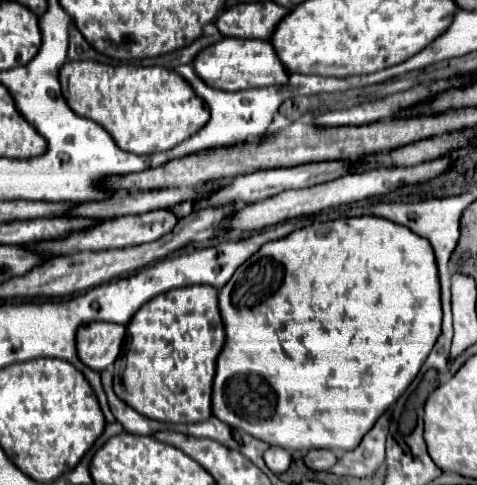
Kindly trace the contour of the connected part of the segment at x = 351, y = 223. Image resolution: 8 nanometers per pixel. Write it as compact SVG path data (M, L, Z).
M347 217L327 223L313 223L297 229L285 239L265 243L253 257L249 257L219 291L219 311L225 323L227 341L217 357L217 369L213 379L211 411L213 417L227 423L233 429L241 429L269 445L283 447L290 452L311 449L353 449L361 443L363 435L373 423L389 409L417 377L437 337L441 335L441 301L439 301L439 277L433 249L427 239L415 235L403 225L385 221L381 217Z

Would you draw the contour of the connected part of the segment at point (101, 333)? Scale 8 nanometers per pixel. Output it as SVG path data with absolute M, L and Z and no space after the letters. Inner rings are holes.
M93 321L81 325L75 335L79 359L93 371L105 371L117 359L125 339L125 327Z

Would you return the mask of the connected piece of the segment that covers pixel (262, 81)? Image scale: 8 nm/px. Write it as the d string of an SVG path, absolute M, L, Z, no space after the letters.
M221 39L213 43L213 47L205 47L197 59L193 59L193 69L209 87L217 87L221 91L243 91L251 87L269 87L287 83L289 73L277 59L269 41L243 41L243 39Z

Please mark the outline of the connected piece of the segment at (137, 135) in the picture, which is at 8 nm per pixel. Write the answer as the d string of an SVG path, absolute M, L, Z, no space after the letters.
M65 61L59 81L67 105L85 119L99 123L123 151L135 155L159 153L195 135L207 121L209 109L191 85L165 67L105 65L99 61Z

